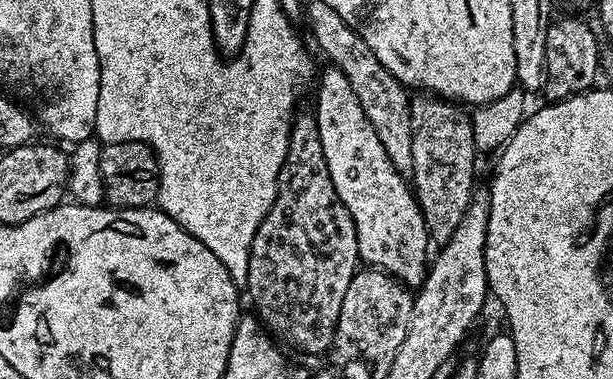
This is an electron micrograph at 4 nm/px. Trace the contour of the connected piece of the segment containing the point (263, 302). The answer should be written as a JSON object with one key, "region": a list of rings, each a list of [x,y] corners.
{"region":[[[298,112],[291,122],[285,163],[277,176],[277,197],[259,223],[249,248],[249,297],[264,328],[282,346],[290,345],[305,353],[321,353],[324,349],[326,352],[332,346],[343,307],[343,295],[347,295],[347,287],[359,269],[357,226],[354,214],[350,213],[348,205],[341,202],[335,183],[331,183],[331,171],[327,171],[316,116],[312,112]]]}

